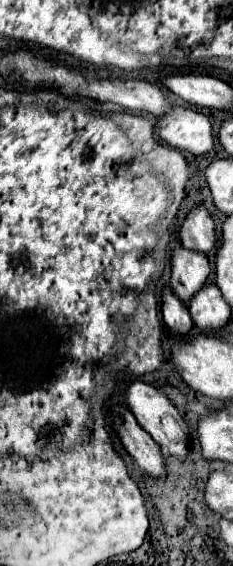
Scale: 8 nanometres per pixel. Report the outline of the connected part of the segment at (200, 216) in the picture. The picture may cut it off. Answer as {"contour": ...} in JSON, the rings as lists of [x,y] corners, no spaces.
{"contour":[[[194,207],[188,211],[180,227],[180,241],[184,247],[200,253],[208,253],[214,247],[214,221],[204,207]]]}

